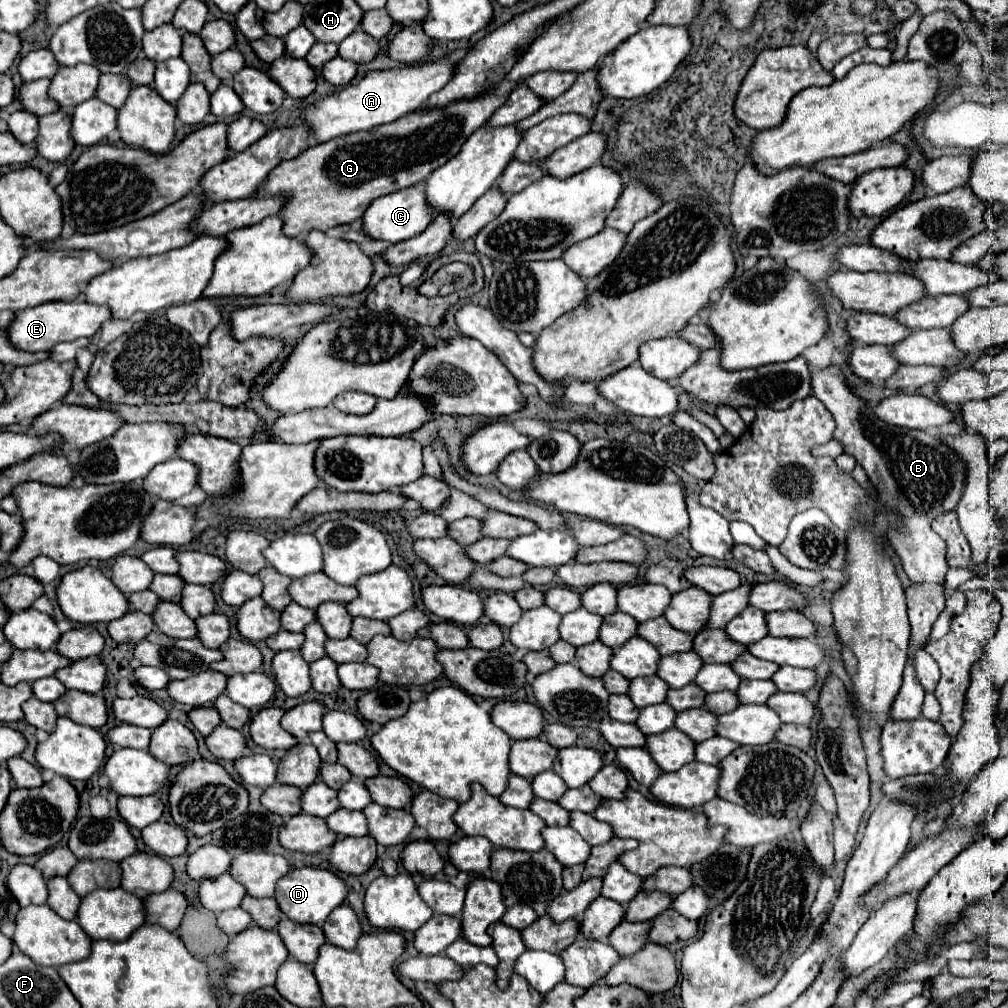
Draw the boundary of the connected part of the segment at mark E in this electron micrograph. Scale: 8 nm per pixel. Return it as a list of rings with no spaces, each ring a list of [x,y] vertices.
[[[78,298],[74,302],[50,302],[50,304],[42,304],[42,306],[36,306],[36,308],[20,310],[20,312],[14,314],[14,320],[6,328],[6,332],[8,332],[8,340],[18,350],[48,352],[58,342],[72,342],[80,336],[92,338],[100,330],[102,322],[106,322],[108,318],[110,318],[110,312],[108,312],[106,306],[88,304],[82,298]]]

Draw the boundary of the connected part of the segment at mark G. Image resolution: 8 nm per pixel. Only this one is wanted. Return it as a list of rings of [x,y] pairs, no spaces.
[[[504,78],[496,90],[486,96],[460,100],[442,110],[416,110],[390,124],[372,128],[370,132],[346,134],[308,146],[300,156],[272,170],[262,196],[278,196],[282,192],[288,196],[280,218],[284,218],[284,234],[292,238],[306,236],[310,230],[326,232],[340,224],[352,224],[366,212],[372,200],[420,184],[430,172],[446,164],[446,160],[460,152],[464,140],[484,126],[496,108],[504,104],[510,90],[516,86],[516,82]]]

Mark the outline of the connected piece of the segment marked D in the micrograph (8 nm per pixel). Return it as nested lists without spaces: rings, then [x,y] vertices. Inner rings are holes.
[[[292,868],[276,886],[276,902],[280,910],[294,922],[308,922],[324,926],[324,920],[348,896],[348,886],[342,878],[326,868]]]

